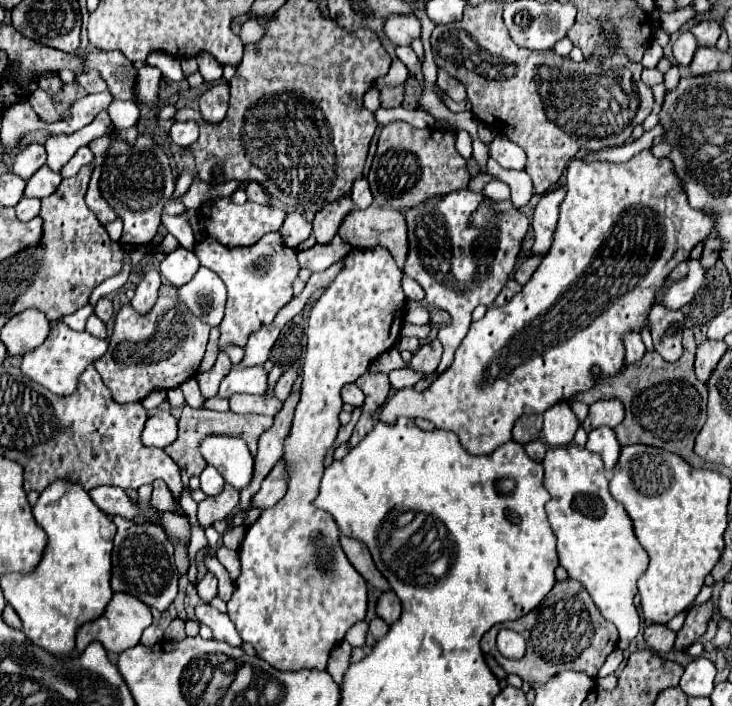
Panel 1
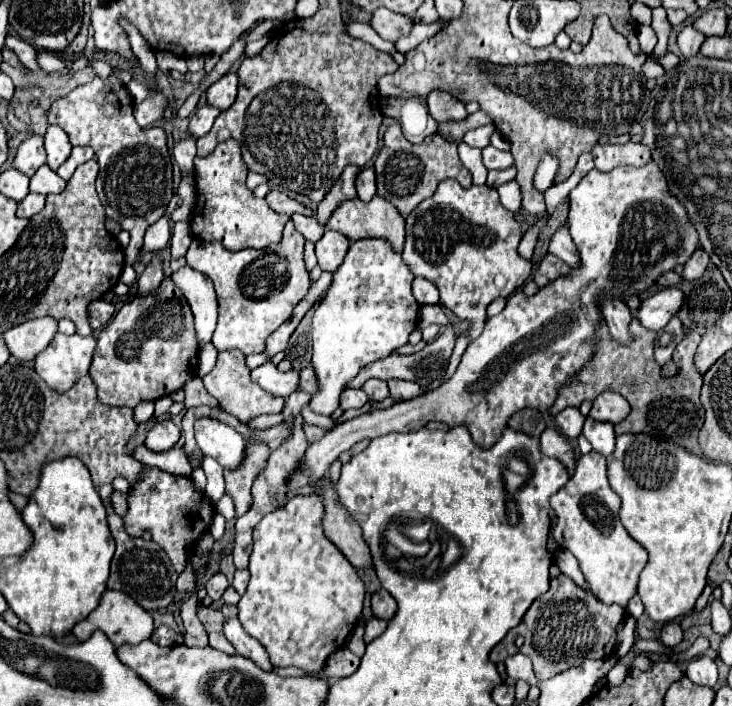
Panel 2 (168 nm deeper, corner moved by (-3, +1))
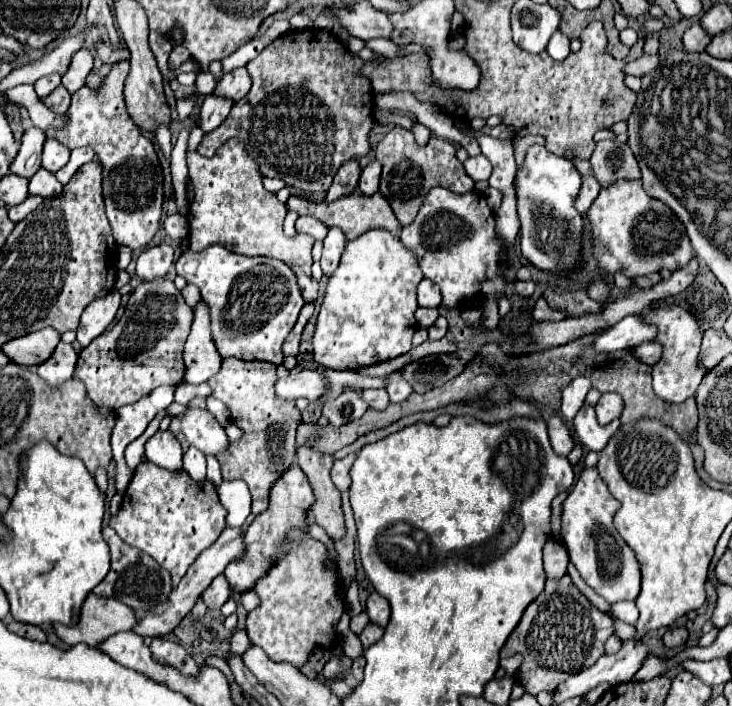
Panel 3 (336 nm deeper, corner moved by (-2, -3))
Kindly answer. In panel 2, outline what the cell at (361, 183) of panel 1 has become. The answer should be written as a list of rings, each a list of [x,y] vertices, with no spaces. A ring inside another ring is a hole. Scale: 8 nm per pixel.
[[[363,168],[357,176],[357,194],[363,202],[369,202],[375,196],[375,170],[373,168]]]

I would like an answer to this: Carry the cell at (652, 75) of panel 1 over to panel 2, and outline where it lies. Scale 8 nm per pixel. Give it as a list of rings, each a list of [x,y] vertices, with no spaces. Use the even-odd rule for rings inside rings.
[[[647,56],[647,60],[645,60],[641,72],[645,74],[645,78],[661,78],[661,76],[665,74],[663,66],[661,66],[653,56]]]

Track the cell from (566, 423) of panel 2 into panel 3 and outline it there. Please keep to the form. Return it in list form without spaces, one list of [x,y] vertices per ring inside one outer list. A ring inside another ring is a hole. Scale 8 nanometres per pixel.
[[[576,378],[572,380],[564,392],[562,392],[562,406],[560,406],[560,414],[566,422],[572,422],[574,416],[578,414],[578,410],[582,408],[584,404],[584,398],[586,398],[586,392],[590,390],[590,380],[586,378]]]

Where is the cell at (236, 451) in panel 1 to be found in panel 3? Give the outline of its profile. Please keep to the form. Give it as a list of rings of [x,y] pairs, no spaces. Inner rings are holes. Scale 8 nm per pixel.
[[[188,408],[182,416],[182,432],[188,444],[200,448],[200,452],[204,452],[206,456],[218,456],[220,452],[226,452],[230,446],[224,428],[208,410]]]

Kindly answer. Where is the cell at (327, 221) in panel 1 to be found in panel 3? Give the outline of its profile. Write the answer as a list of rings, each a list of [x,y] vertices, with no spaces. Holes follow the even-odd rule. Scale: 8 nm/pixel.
[[[350,160],[346,164],[342,164],[342,168],[336,172],[334,182],[326,194],[326,202],[334,202],[342,196],[348,196],[356,190],[358,186],[358,178],[360,178],[360,164],[358,160]]]

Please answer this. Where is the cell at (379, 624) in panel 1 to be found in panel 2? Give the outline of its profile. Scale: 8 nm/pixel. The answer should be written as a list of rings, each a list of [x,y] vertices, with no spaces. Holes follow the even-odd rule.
[[[379,618],[367,620],[367,624],[365,624],[365,642],[369,644],[373,638],[381,636],[385,632],[385,628],[387,628],[387,620],[379,620]]]

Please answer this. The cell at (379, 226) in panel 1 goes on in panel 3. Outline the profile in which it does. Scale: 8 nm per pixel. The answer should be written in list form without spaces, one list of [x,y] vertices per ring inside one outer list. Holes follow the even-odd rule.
[[[352,192],[350,196],[344,196],[344,198],[338,198],[334,202],[310,202],[310,200],[302,200],[298,196],[290,196],[288,202],[286,202],[288,210],[294,210],[298,214],[310,214],[314,218],[318,218],[320,222],[324,222],[328,228],[332,226],[338,226],[348,240],[354,240],[358,236],[362,236],[364,232],[368,230],[374,230],[374,228],[382,228],[382,230],[388,230],[392,236],[398,236],[398,230],[402,226],[396,228],[396,216],[390,208],[390,204],[382,198],[380,192],[372,194],[372,196],[362,196],[360,192]]]

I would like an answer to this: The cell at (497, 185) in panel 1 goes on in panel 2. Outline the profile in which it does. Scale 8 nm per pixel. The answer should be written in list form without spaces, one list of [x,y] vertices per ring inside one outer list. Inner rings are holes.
[[[461,142],[459,144],[459,158],[461,158],[463,166],[471,172],[473,184],[485,184],[485,180],[487,180],[487,168],[483,168],[481,150],[479,148],[471,148],[465,142]]]

